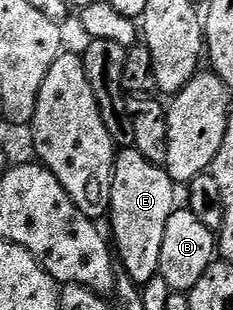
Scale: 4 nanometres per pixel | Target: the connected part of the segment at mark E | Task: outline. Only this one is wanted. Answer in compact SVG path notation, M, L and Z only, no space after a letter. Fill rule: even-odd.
M124 147L117 152L112 163L112 179L108 186L110 218L112 217L112 237L114 253L123 272L135 285L143 287L150 279L157 277L160 271L160 252L162 235L166 233L166 219L170 219L174 202L172 202L174 183L168 178L167 169L150 163L135 147Z

